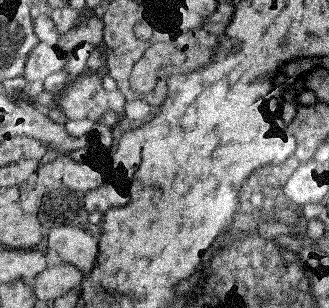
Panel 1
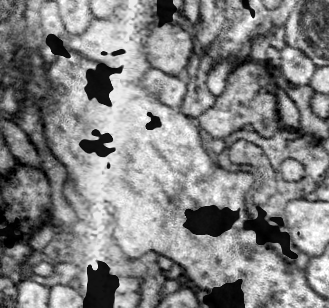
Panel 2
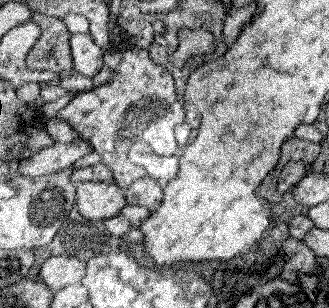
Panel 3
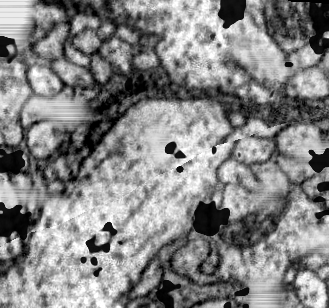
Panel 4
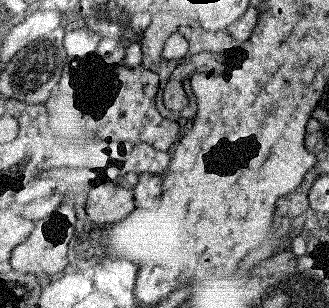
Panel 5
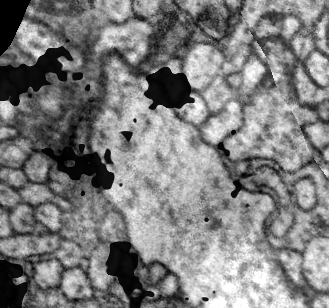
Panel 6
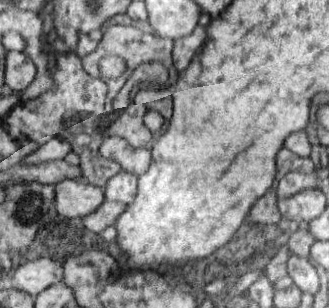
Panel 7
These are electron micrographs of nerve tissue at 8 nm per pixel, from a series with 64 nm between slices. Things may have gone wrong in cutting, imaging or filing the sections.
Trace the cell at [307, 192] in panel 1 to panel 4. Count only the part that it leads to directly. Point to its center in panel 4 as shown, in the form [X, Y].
[44, 135]

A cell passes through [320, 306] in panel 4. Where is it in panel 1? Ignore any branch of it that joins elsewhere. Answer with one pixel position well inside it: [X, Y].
[46, 60]

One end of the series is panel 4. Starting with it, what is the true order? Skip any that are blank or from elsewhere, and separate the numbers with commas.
4, 3, 7, 6, 5, 2, 1

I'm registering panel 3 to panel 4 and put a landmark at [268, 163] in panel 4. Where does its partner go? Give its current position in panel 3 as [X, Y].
[130, 179]

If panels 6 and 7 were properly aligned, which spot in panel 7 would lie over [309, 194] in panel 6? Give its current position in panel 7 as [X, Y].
[118, 59]

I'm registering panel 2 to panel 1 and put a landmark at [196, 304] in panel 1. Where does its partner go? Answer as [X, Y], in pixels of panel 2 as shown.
[8, 136]

